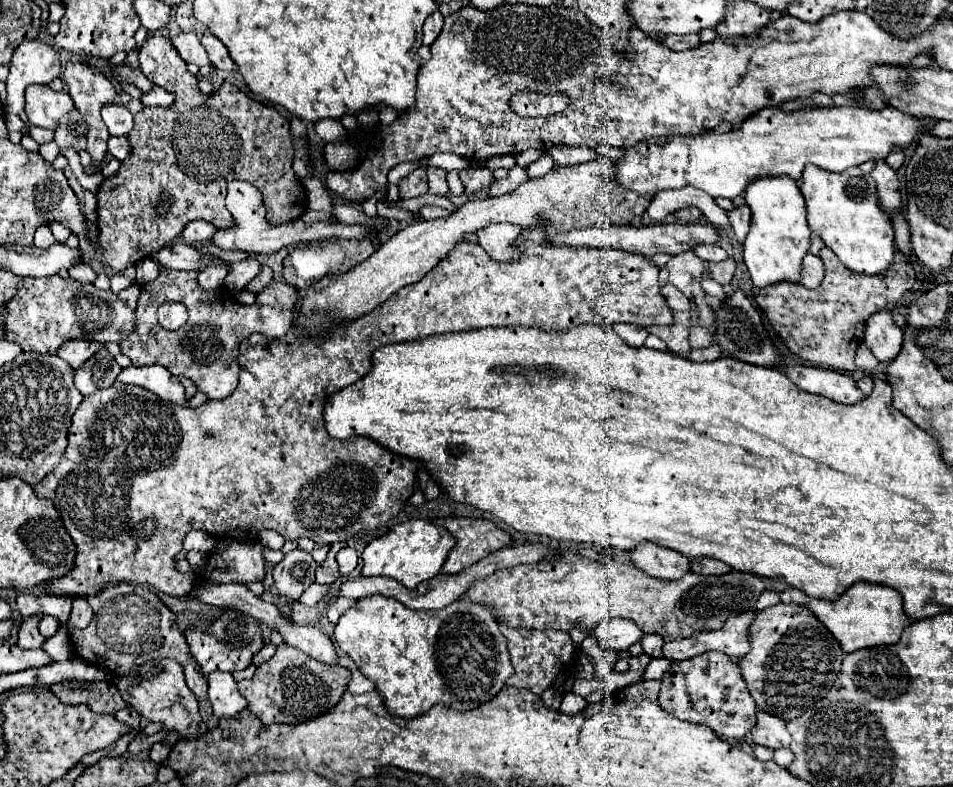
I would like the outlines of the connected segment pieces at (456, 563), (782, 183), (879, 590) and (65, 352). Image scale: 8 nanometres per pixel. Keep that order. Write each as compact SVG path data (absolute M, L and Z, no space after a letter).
M443 517L435 521L437 525L449 529L457 545L449 551L449 557L441 573L461 573L483 557L509 547L513 543L511 535L499 529L489 519L469 519L469 517Z
M767 175L755 179L745 189L745 203L751 209L751 225L743 241L743 261L755 287L767 287L783 279L797 283L801 277L801 261L809 253L811 239L811 231L805 219L805 201L797 181L787 175Z
M865 581L855 583L835 603L823 599L811 599L803 595L799 589L787 587L781 593L781 601L809 607L821 619L821 623L833 633L833 637L841 643L841 649L845 653L853 653L865 647L893 645L899 641L903 629L911 623L911 619L907 619L907 615L903 613L903 597L899 595L899 591L877 583L865 583Z
M75 339L71 343L65 343L63 347L59 347L57 357L61 357L63 361L67 361L73 369L81 367L85 363L87 357L91 357L95 351L99 351L103 345L101 343L83 343L83 339Z

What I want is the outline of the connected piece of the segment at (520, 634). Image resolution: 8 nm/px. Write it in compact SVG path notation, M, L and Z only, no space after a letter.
M499 625L503 635L509 643L511 663L515 673L507 679L507 685L511 687L525 687L537 695L541 695L543 689L551 687L555 677L559 673L565 673L571 669L571 663L575 659L575 647L571 643L569 633L563 631L511 631L507 625Z

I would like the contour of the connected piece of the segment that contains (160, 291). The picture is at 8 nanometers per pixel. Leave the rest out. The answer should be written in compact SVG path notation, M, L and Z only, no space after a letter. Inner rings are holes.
M161 269L159 277L155 281L141 285L141 295L137 299L137 309L135 309L135 327L133 327L131 335L123 337L123 341L119 345L121 345L121 353L127 355L133 361L133 365L137 365L137 367L151 365L151 363L163 365L167 371L171 371L171 375L191 379L197 385L197 389L201 393L205 393L209 399L223 399L223 397L231 395L237 387L237 379L239 379L237 351L239 351L241 341L247 339L251 333L261 333L269 339L285 335L291 325L297 291L283 281L273 281L263 291L257 293L257 299L253 305L243 305L243 303L237 303L233 297L227 297L231 293L225 287L217 287L217 289L209 289L209 291L201 289L197 283L197 275L199 275L199 271L163 271ZM161 301L183 301L183 305L189 311L187 323L175 331L163 329L157 321L157 307L161 305Z

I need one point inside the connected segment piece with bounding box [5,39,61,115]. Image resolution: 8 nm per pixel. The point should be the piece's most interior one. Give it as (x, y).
(33, 62)

